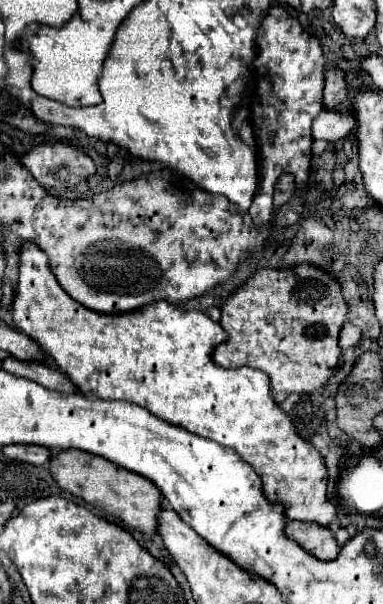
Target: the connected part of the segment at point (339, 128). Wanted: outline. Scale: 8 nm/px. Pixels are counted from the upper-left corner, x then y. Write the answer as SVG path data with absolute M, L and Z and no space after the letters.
M323 109L313 121L313 137L327 139L329 143L337 143L347 137L347 133L355 127L355 117L349 113L339 113L333 109Z

